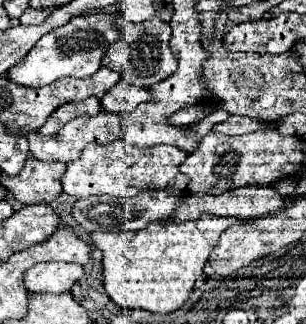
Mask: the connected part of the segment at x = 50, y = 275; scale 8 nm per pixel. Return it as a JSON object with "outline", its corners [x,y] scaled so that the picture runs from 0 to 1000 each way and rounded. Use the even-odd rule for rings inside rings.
{"outline":[[[118,812],[78,849],[85,892],[98,904],[209,904],[275,849],[268,818],[248,812]]]}

